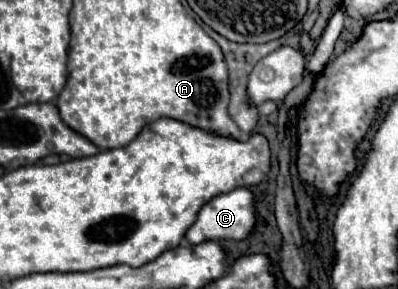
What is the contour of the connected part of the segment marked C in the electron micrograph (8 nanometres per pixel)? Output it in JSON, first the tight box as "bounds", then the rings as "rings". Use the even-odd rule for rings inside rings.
{"bounds":[186,189,256,245],"rings":[[[234,189],[230,193],[218,195],[208,201],[200,213],[196,223],[188,229],[186,239],[190,245],[198,245],[204,241],[244,241],[256,225],[256,207],[254,207],[254,193],[250,189]]]}

